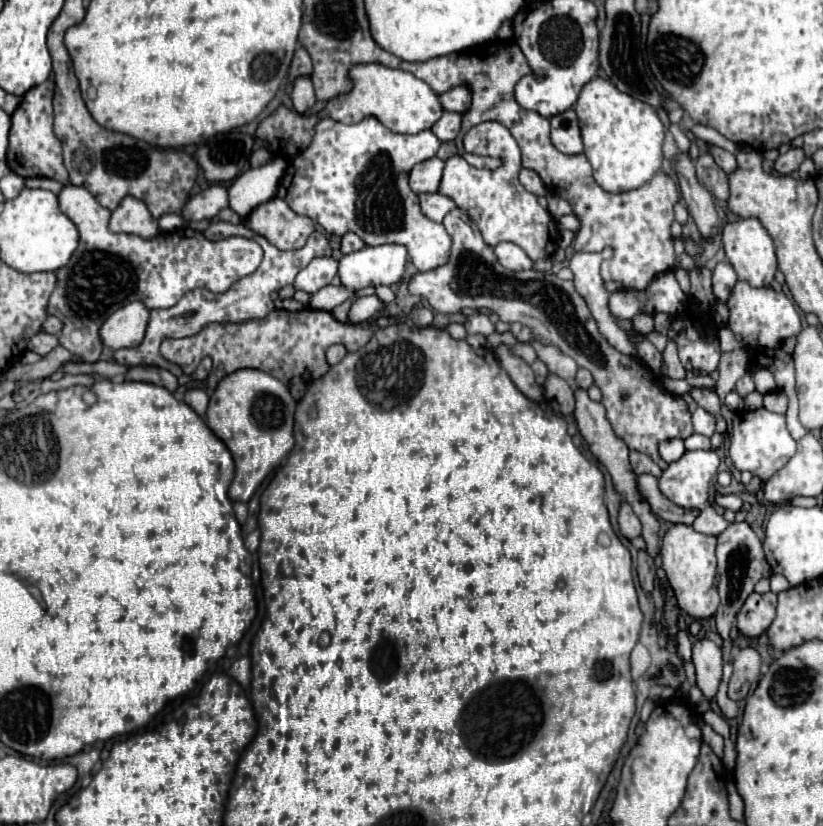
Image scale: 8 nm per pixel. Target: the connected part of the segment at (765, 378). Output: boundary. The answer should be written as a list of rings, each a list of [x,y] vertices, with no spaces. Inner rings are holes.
[[[752,368],[750,374],[752,374],[752,378],[756,382],[756,390],[760,394],[768,394],[768,392],[772,392],[772,390],[778,388],[770,370],[766,370],[766,368]]]

